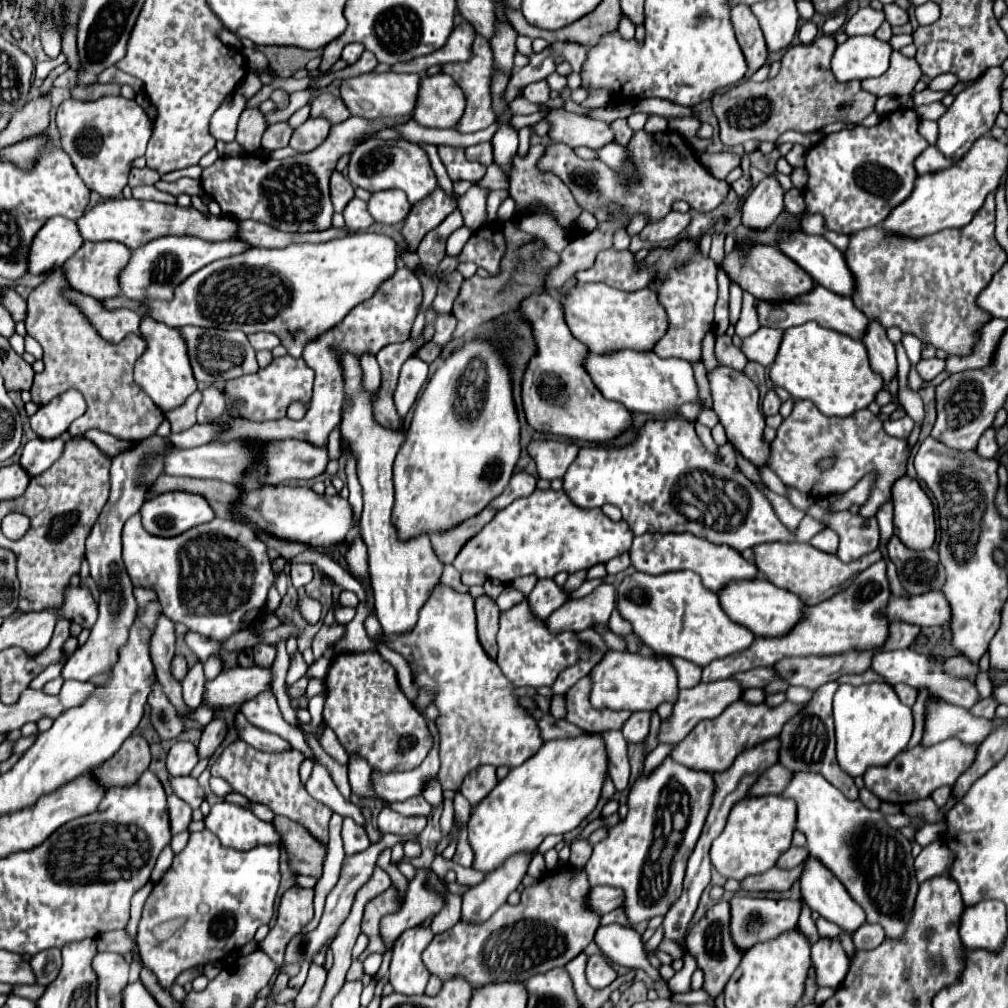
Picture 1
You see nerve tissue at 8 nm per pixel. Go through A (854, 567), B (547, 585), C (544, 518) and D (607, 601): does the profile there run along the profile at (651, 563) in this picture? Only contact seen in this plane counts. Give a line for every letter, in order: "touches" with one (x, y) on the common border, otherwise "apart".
A: touches (756, 568)
B: apart
C: touches (631, 543)
D: apart

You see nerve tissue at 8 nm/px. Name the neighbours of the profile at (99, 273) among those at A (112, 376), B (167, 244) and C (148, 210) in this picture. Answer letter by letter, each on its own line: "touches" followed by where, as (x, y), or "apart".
A: touches (64, 276)
B: touches (120, 271)
C: touches (109, 240)

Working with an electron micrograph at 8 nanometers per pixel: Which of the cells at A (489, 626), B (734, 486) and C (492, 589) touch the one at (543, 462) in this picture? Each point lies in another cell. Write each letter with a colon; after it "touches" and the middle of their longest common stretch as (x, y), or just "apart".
A: apart
B: touches (572, 461)
C: apart

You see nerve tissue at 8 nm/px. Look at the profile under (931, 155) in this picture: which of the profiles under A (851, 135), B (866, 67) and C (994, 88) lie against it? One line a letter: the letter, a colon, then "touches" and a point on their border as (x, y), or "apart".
A: touches (916, 158)
B: apart
C: touches (944, 154)

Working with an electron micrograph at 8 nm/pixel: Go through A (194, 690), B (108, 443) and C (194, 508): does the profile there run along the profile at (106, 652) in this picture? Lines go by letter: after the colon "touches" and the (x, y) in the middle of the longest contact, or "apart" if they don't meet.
A: apart
B: touches (125, 452)
C: touches (141, 504)

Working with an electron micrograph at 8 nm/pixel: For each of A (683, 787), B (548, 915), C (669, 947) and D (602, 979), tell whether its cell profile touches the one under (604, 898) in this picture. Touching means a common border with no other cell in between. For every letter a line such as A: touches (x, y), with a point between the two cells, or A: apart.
A: touches (615, 887)
B: touches (589, 906)
C: apart
D: apart

